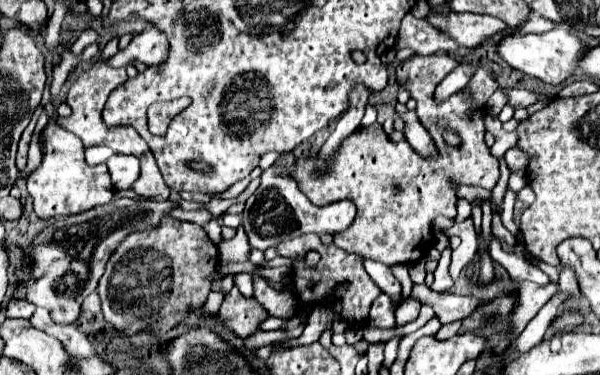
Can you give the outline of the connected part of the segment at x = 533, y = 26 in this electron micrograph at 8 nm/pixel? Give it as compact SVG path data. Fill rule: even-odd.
M531 17L527 23L525 23L525 27L521 29L523 33L543 33L543 31L551 31L555 25L553 23L549 23L549 19L541 19L541 17Z

